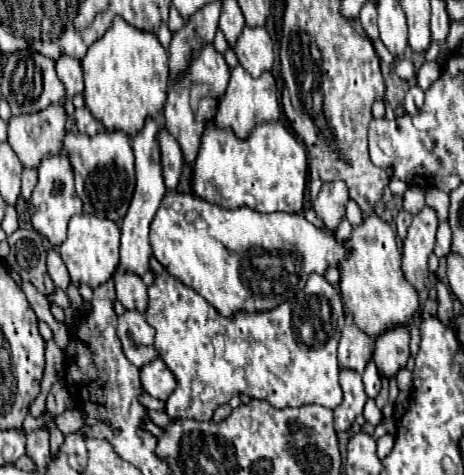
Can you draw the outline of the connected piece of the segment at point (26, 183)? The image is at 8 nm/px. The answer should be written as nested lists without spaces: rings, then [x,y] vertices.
[[[27,167],[27,169],[22,172],[21,195],[23,195],[25,199],[29,199],[29,197],[31,197],[31,193],[33,193],[33,189],[37,184],[37,180],[38,174],[36,169],[31,169]]]

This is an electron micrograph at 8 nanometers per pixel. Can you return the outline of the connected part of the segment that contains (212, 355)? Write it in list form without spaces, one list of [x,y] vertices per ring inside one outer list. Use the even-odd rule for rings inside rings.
[[[163,271],[149,287],[149,305],[143,315],[157,331],[159,357],[177,377],[177,389],[167,399],[171,417],[209,421],[219,405],[239,393],[265,399],[277,409],[307,403],[335,409],[343,401],[337,343],[345,311],[339,291],[323,275],[311,275],[303,291],[271,311],[243,311],[227,319],[195,289]]]

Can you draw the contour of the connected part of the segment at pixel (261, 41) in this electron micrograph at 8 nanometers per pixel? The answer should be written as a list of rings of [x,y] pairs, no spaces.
[[[245,27],[237,45],[233,47],[239,63],[255,77],[259,77],[263,71],[271,71],[273,67],[273,41],[265,27]]]

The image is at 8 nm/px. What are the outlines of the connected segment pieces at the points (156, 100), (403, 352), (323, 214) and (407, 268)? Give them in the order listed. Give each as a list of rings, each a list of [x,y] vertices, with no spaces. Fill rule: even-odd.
[[[115,17],[111,27],[97,39],[85,59],[85,107],[105,125],[107,131],[123,131],[133,139],[149,117],[157,117],[167,99],[169,69],[167,51],[151,31],[131,27],[123,17]]]
[[[393,327],[375,341],[373,361],[377,363],[379,375],[393,379],[401,369],[399,363],[409,359],[409,327]]]
[[[335,181],[335,183],[325,183],[321,187],[321,193],[317,195],[317,199],[313,203],[313,209],[323,219],[325,227],[329,231],[335,231],[339,227],[341,219],[345,217],[347,201],[349,201],[349,195],[347,195],[345,183]]]
[[[423,207],[421,213],[413,217],[413,223],[403,239],[401,249],[401,269],[407,279],[417,291],[429,285],[429,269],[427,259],[433,253],[435,233],[437,233],[437,215],[431,207]]]

